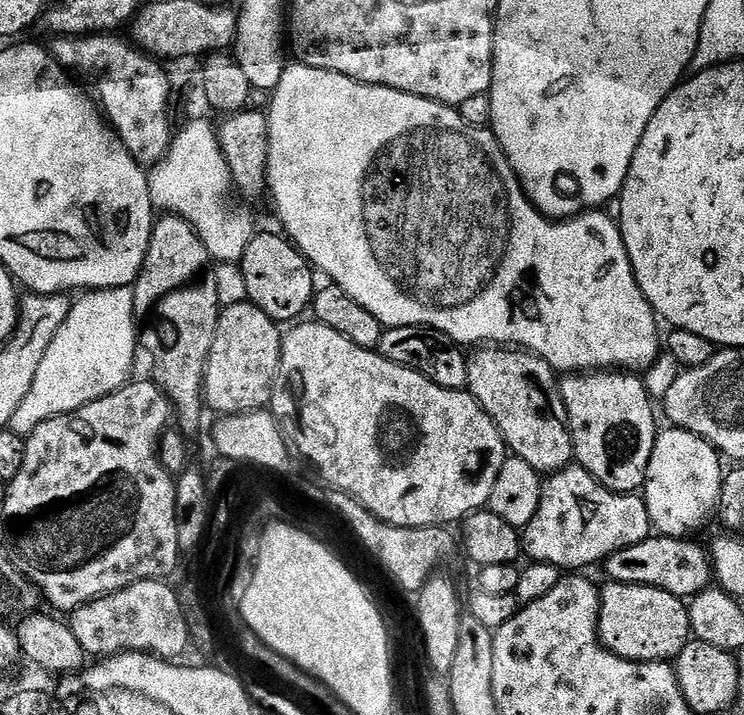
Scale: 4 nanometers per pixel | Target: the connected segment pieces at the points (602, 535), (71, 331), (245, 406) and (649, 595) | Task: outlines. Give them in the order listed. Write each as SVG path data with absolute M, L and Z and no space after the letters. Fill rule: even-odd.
M569 466L560 469L559 472L551 473L543 481L538 514L534 514L527 528L523 529L522 544L529 561L537 564L552 564L561 570L584 570L587 564L599 565L613 552L647 540L652 531L653 525L647 514L647 506L639 495L611 492L609 488L597 482L586 469Z
M131 287L101 288L81 295L79 297L81 300L76 300L71 305L68 317L54 334L53 341L46 350L42 364L38 367L38 374L34 374L34 386L30 386L30 394L26 394L26 398L22 398L22 406L14 410L11 431L26 438L42 422L55 416L77 412L82 406L117 392L119 388L129 383L133 375L132 363L136 360L136 352L138 353L138 317L132 294Z
M250 302L225 307L215 325L214 342L208 351L208 369L204 371L204 402L220 416L236 416L239 412L254 412L269 407L272 379L278 376L282 332L277 321L270 319L258 306Z
M608 582L600 594L600 642L623 660L668 662L680 655L692 636L685 601L666 590Z

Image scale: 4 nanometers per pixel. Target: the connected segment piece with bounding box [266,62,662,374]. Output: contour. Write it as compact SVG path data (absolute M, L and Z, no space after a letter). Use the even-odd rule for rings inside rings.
M299 62L285 67L270 98L272 109L266 112L266 192L269 197L272 195L276 216L285 228L283 231L317 273L325 272L335 287L346 290L354 302L366 306L366 310L370 310L370 314L374 314L374 318L378 318L385 328L433 328L445 332L461 346L481 344L527 350L560 374L580 374L585 370L627 370L640 374L661 355L662 336L656 333L658 317L638 286L619 223L613 217L611 220L604 210L585 210L563 220L542 215L529 202L496 136L487 127L468 125L455 107L377 84L360 84L342 74L318 70Z

